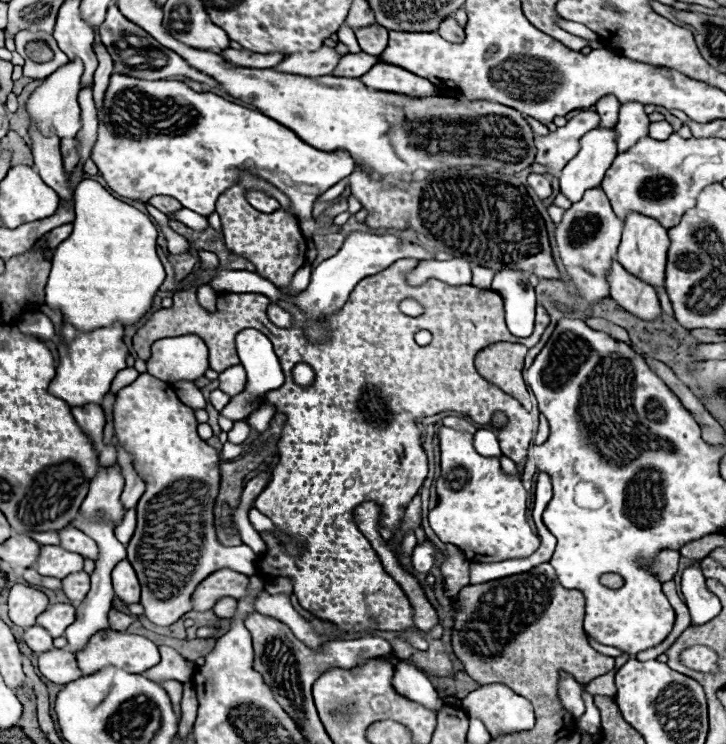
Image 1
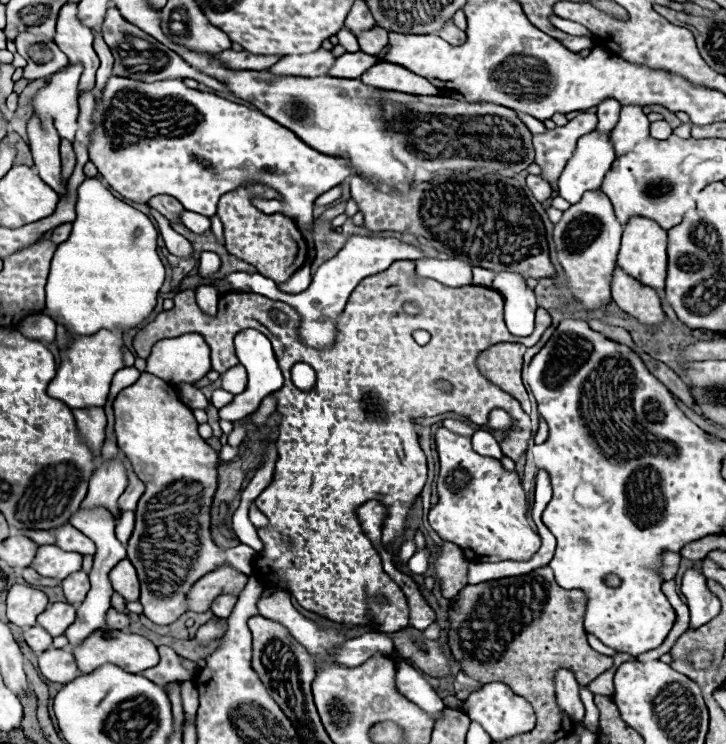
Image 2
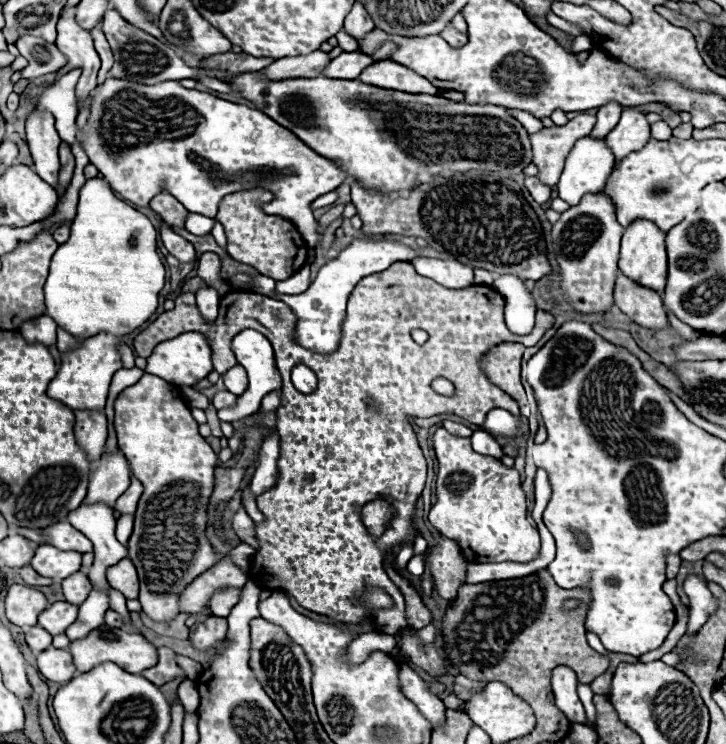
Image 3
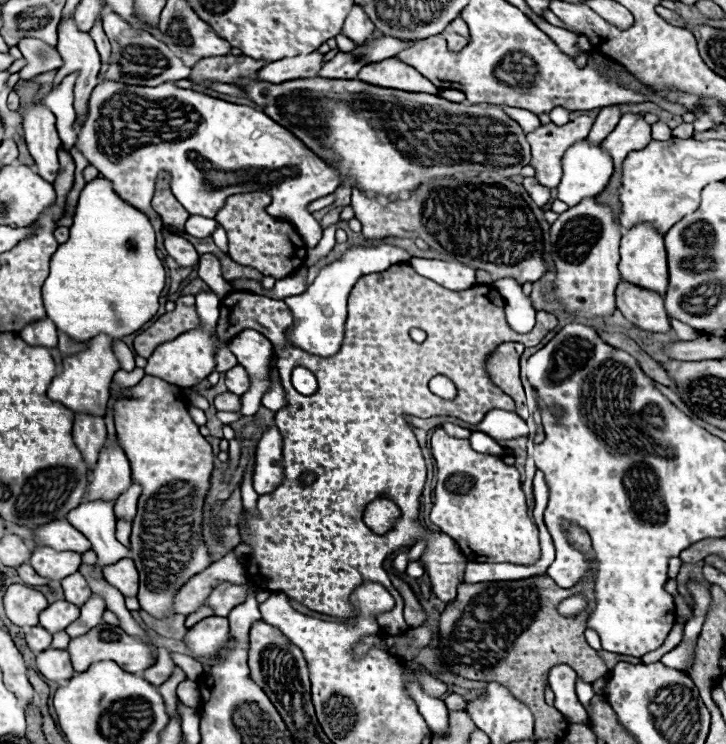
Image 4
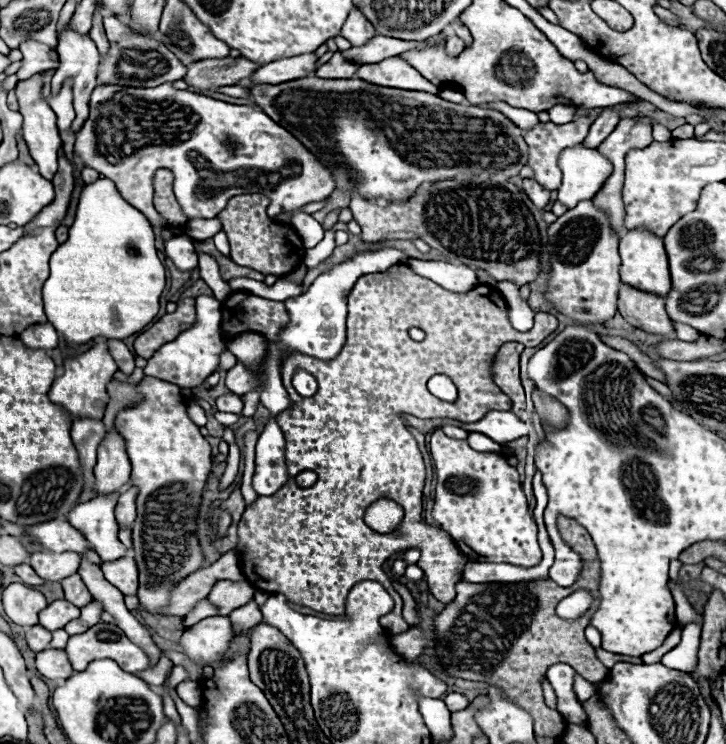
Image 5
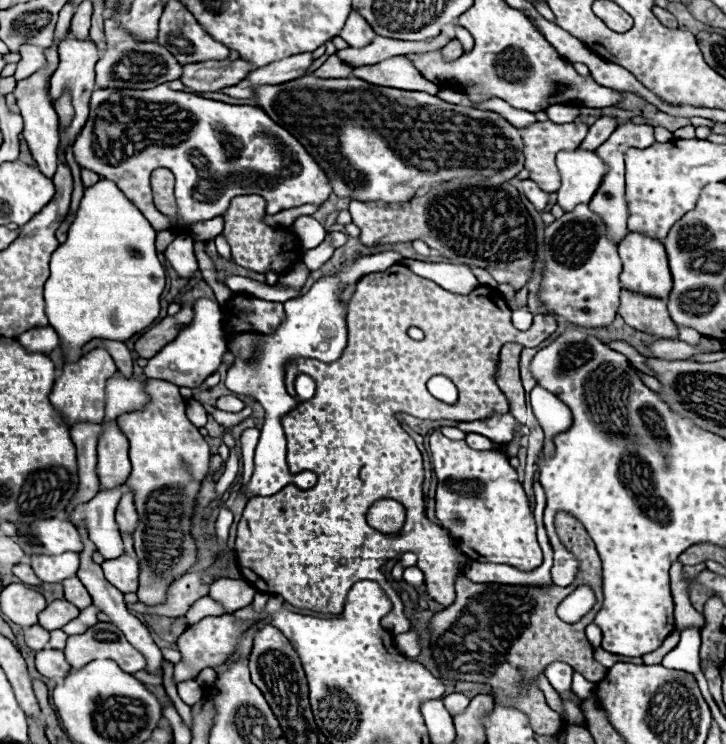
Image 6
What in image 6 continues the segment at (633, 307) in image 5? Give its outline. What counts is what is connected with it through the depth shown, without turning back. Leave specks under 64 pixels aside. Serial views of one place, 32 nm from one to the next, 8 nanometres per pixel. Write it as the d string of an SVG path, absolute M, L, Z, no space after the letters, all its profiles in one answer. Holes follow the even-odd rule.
M622 288L618 314L626 320L628 326L640 332L670 340L678 338L678 328L668 316L666 302L660 298L640 296L638 292L628 292L626 288Z

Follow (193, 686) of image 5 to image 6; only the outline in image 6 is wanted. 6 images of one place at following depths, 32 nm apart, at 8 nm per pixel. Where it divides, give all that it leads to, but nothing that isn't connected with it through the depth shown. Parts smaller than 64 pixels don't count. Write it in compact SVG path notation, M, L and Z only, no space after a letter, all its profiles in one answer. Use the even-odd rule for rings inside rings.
M186 680L186 682L178 682L178 696L188 704L188 706L194 706L202 700L202 686L196 682L196 680Z

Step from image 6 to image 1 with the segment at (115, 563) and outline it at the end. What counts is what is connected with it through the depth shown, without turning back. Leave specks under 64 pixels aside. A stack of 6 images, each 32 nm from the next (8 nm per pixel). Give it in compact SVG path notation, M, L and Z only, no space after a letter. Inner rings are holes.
M122 560L112 570L112 586L116 596L124 604L138 604L140 602L140 582L136 578L134 568L128 560Z

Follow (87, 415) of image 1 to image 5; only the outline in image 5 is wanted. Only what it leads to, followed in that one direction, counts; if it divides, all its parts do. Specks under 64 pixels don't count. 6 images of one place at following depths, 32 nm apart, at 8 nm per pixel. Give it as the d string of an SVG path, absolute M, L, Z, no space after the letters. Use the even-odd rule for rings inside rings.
M80 418L72 422L72 440L80 454L80 462L84 466L84 490L80 502L88 502L92 498L92 484L94 484L94 466L96 466L96 452L100 440L104 440L104 424L102 420L88 420Z

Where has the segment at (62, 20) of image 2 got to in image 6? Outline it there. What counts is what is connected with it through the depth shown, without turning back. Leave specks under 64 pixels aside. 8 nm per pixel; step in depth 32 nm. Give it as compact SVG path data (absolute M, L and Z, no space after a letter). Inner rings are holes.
M68 32L64 36L64 40L58 44L58 54L60 54L60 64L50 78L50 96L56 98L68 88L72 94L72 106L74 106L74 120L70 122L70 126L64 132L60 130L60 138L62 138L60 152L64 152L64 148L76 138L76 134L80 132L80 128L84 126L84 122L88 118L88 96L94 92L96 60L100 60L100 52L92 40L80 40L76 36L72 36L72 32Z

